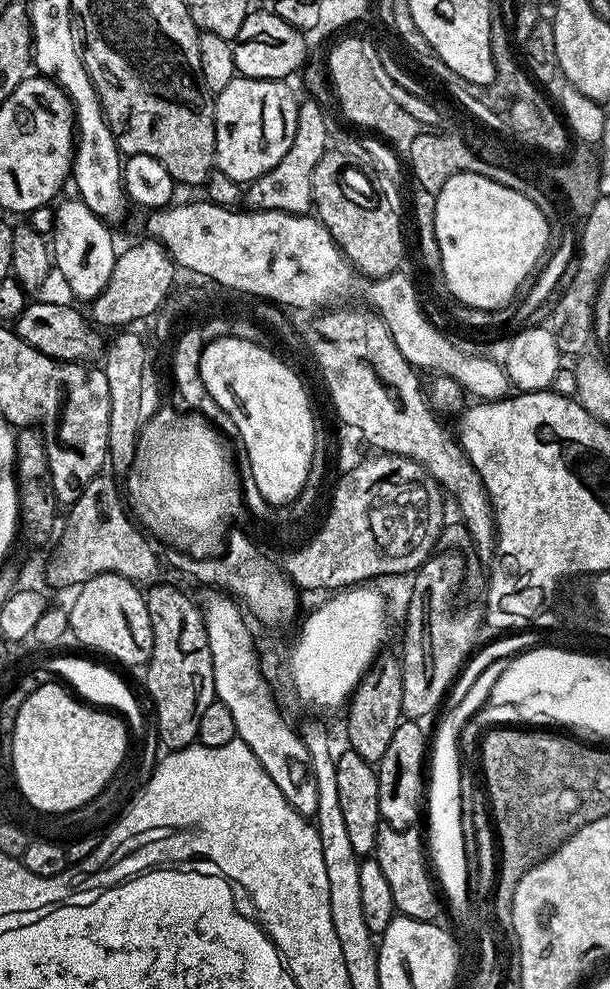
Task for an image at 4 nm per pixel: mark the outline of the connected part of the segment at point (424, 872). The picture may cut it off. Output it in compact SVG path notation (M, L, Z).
M380 827L376 835L374 859L378 862L378 866L382 866L382 874L386 874L386 882L390 882L390 891L394 893L397 913L415 920L435 921L436 915L440 912L441 897L438 895L438 888L433 877L430 875L425 841L422 839L421 833L419 836L416 831L415 827L408 829Z

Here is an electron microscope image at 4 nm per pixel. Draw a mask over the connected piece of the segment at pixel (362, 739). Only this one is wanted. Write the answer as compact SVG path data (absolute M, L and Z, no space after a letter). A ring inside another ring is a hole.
M381 654L369 668L367 674L360 679L360 685L352 691L346 705L348 712L348 744L351 751L356 752L366 762L376 766L384 753L394 730L398 729L404 711L402 710L402 674L400 660L397 657Z

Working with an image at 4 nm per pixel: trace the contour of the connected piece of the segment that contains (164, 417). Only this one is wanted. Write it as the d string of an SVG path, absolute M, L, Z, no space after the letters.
M161 410L144 424L134 450L134 462L126 473L126 500L135 519L157 541L160 539L162 545L176 548L195 559L210 559L224 552L229 531L237 523L235 520L240 508L242 512L240 473L233 449L228 449L231 448L229 441L205 416L195 410L187 411Z

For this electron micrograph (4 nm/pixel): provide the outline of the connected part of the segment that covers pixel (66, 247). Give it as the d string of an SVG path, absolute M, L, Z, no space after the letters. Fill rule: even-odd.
M79 198L71 199L61 199L55 205L55 225L50 233L50 251L55 271L60 271L65 286L78 299L91 302L103 294L114 274L118 247L112 241L113 229L103 220L99 220L90 210L90 206L83 204Z

